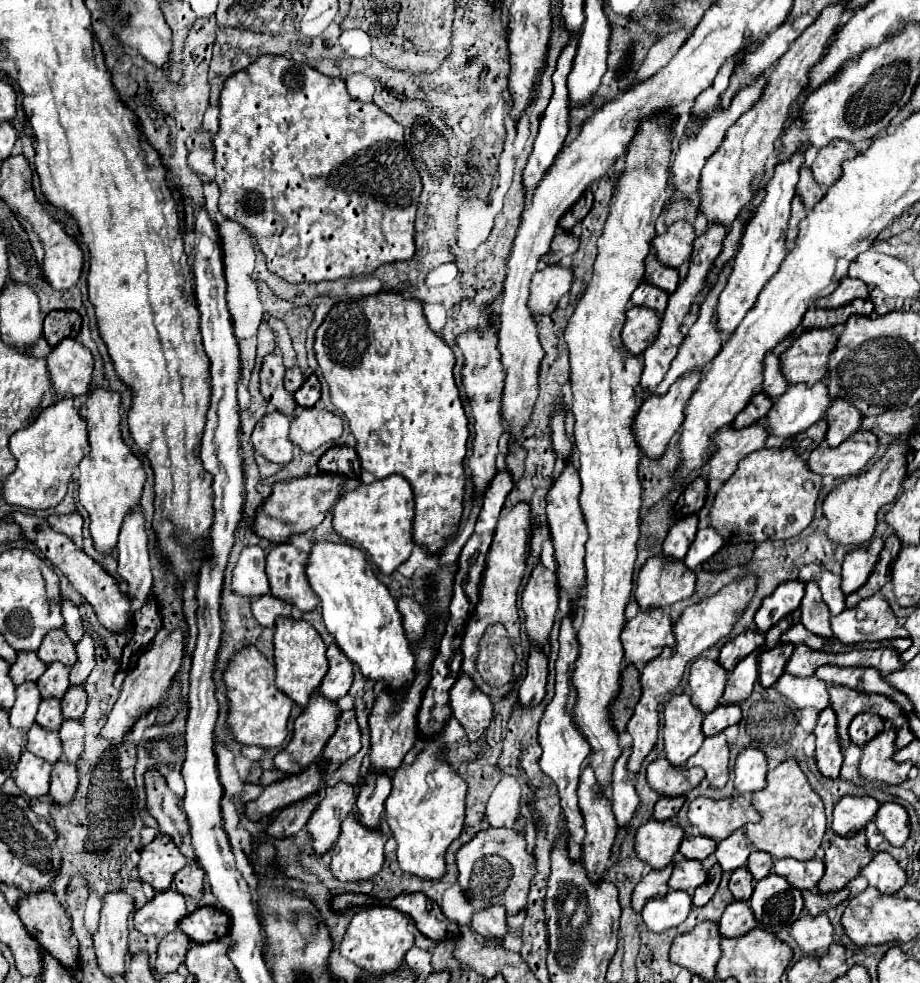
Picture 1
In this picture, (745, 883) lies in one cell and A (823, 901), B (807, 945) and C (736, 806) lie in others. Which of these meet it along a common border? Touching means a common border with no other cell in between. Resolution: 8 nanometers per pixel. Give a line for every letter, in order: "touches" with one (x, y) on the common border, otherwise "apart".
A: apart
B: apart
C: apart

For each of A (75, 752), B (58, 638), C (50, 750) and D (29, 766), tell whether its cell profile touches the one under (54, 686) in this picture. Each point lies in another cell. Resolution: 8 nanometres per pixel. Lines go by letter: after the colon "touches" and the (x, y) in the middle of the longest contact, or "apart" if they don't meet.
A: apart
B: touches (60, 663)
C: apart
D: apart

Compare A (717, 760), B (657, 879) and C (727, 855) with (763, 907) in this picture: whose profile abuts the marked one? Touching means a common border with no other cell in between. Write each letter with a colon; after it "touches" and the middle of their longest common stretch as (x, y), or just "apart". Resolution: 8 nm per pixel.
A: apart
B: apart
C: apart

